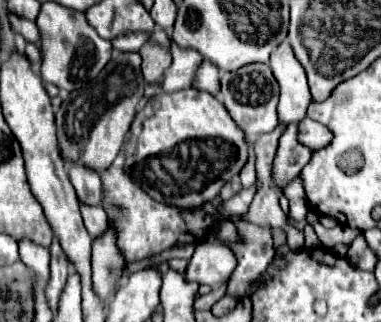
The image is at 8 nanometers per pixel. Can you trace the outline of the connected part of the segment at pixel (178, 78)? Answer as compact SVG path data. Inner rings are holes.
M171 39L170 51L172 58L172 66L164 72L164 80L162 80L162 92L176 92L176 90L184 90L190 88L194 72L198 68L198 64L202 62L202 56L196 50L182 50Z

